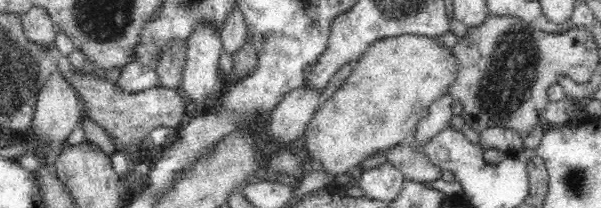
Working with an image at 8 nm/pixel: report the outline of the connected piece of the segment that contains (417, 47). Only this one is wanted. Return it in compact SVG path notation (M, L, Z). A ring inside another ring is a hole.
M406 35L391 38L387 37L373 42L368 47L367 51L361 56L361 59L354 62L354 68L352 69L349 77L347 77L347 80L342 84L342 87L339 88L338 91L333 92L329 100L324 101L325 105L323 105L319 111L314 113L314 117L307 125L309 129L307 129L307 133L304 133L307 135L307 137L305 137L305 147L307 147L307 153L309 153L309 157L311 157L314 162L314 164L311 164L311 162L307 160L307 164L311 167L317 167L318 169L323 167L327 173L331 173L331 175L336 177L336 175L345 174L349 169L351 170L352 168L361 164L370 155L385 152L388 149L400 145L409 136L414 135L419 121L429 112L431 105L437 101L437 99L440 99L442 96L449 93L449 89L457 80L457 71L459 71L459 64L457 64L457 59L455 59L455 56L453 56L453 50L449 49L449 47L443 46L440 38Z

